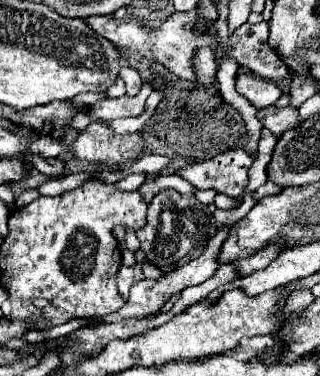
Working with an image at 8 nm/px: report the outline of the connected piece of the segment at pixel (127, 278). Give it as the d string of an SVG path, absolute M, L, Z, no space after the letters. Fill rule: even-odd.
M121 266L116 275L116 282L119 293L124 300L129 296L129 289L135 282L135 275L133 267Z

